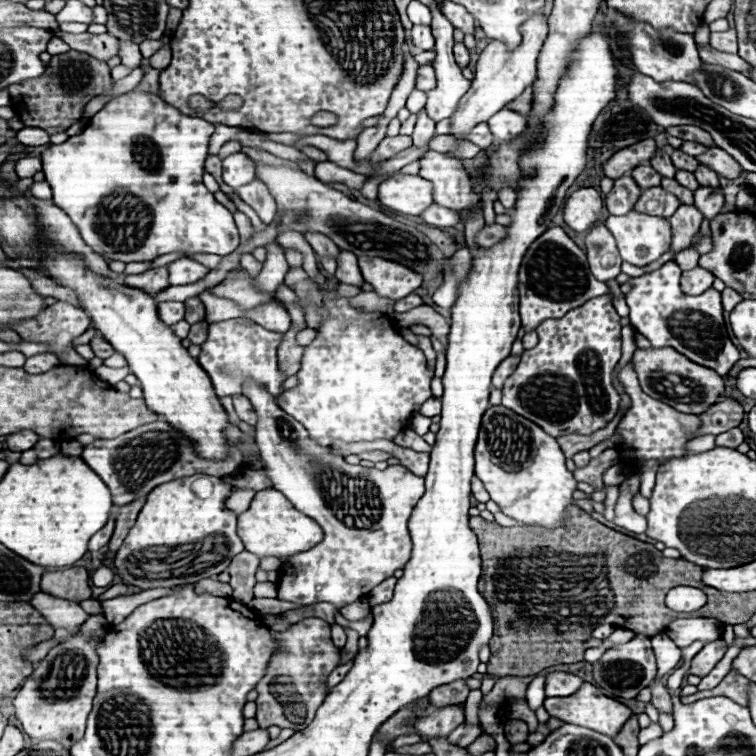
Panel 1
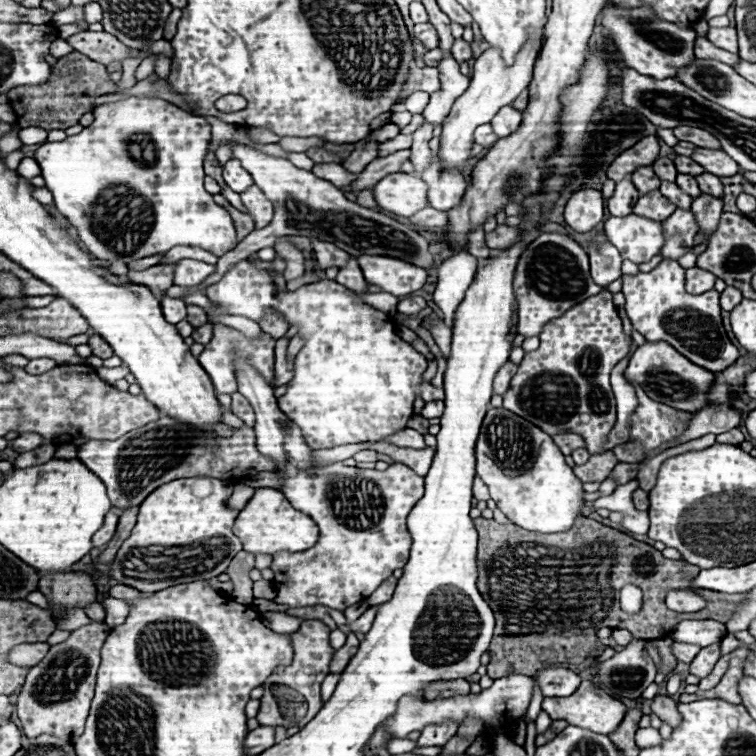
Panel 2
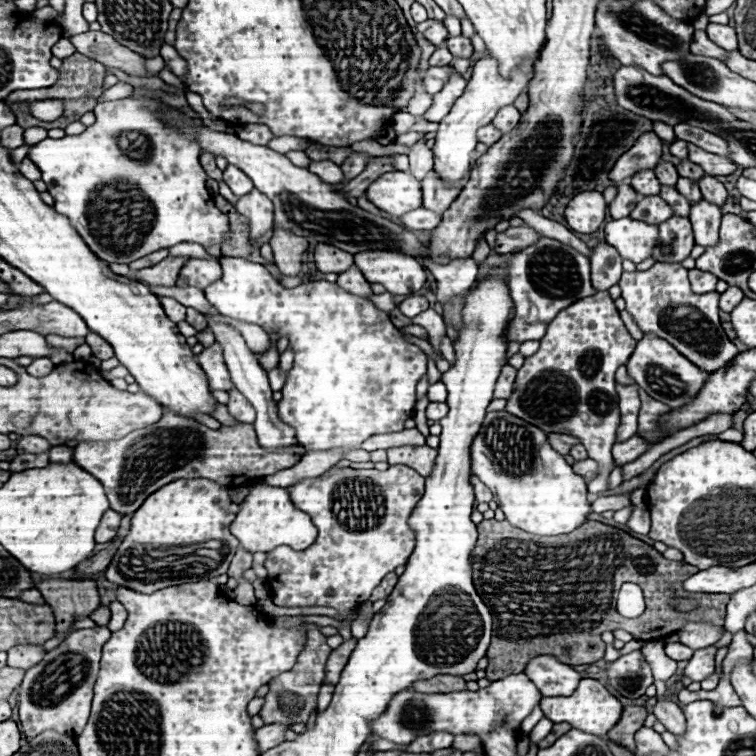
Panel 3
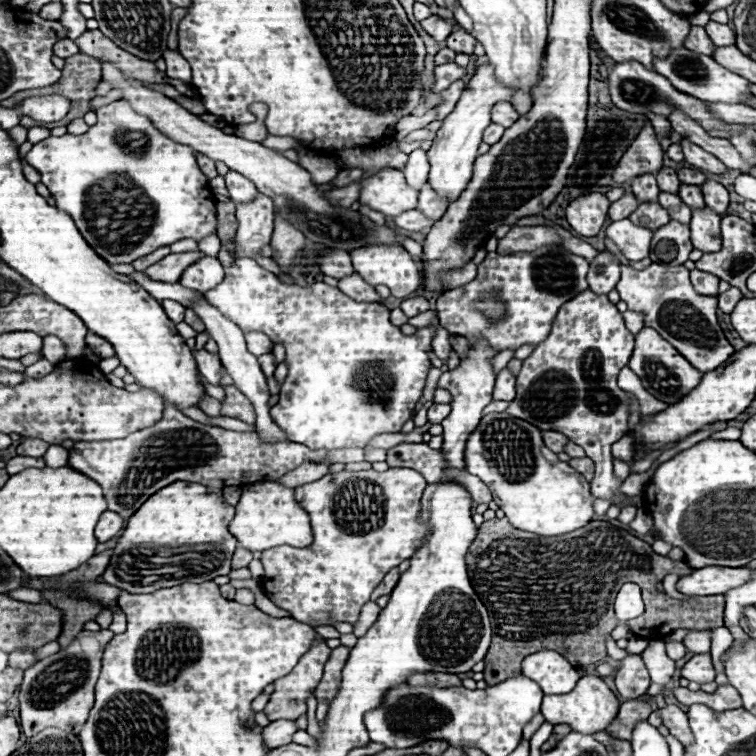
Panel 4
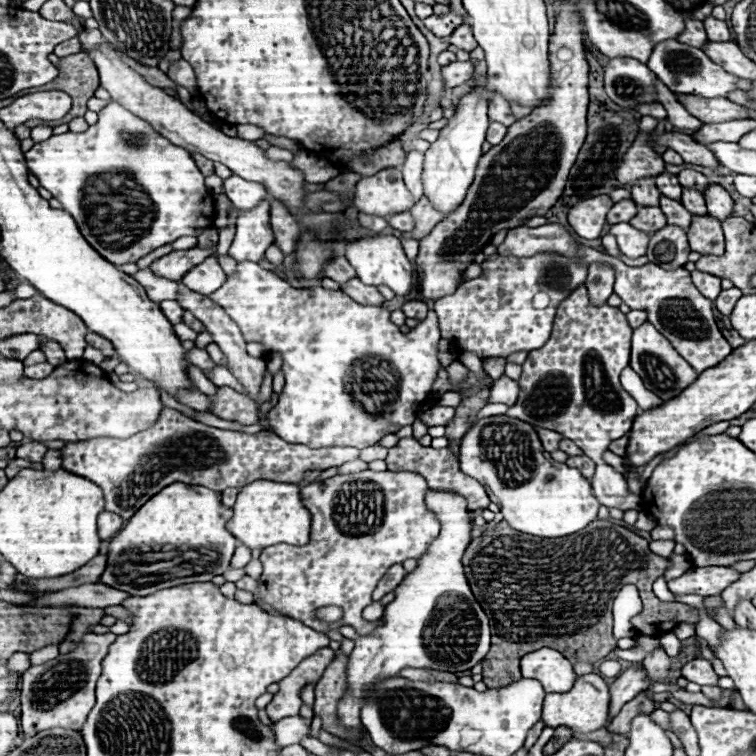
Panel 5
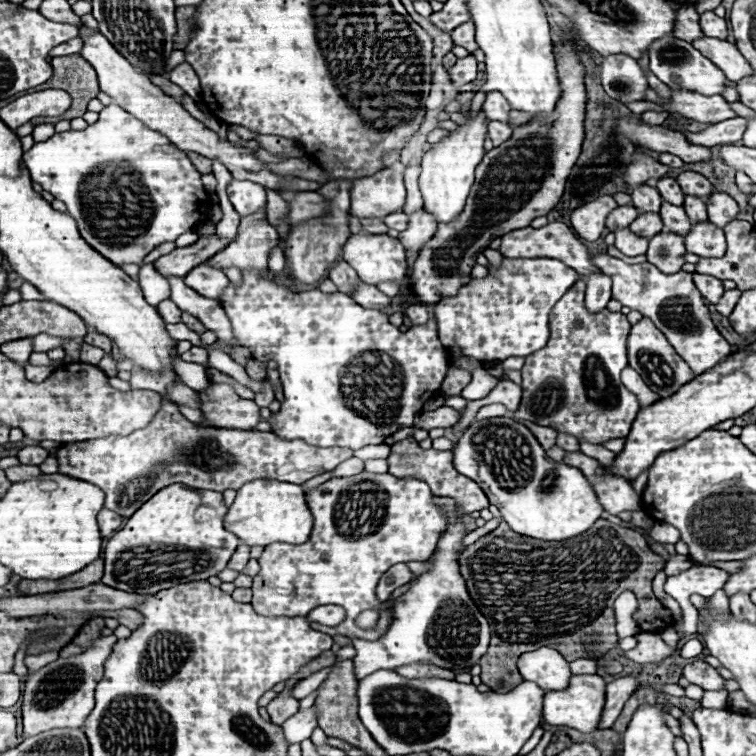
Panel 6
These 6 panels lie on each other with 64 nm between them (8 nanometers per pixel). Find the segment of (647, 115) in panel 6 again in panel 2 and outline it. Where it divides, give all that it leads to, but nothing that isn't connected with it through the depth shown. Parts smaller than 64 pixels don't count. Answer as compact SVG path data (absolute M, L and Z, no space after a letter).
M648 136L642 138L638 144L634 144L632 148L624 150L608 168L608 178L614 182L620 182L626 178L626 174L632 174L636 168L640 166L652 166L654 160L658 158L660 152L660 144L656 136Z

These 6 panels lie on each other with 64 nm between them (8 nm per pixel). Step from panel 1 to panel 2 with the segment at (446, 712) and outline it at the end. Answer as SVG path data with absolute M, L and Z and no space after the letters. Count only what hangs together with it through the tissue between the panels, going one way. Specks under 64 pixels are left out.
M450 722L450 724L444 724L444 726L430 726L430 728L424 728L418 742L416 742L416 748L426 748L426 746L444 746L452 736L456 734L456 724Z

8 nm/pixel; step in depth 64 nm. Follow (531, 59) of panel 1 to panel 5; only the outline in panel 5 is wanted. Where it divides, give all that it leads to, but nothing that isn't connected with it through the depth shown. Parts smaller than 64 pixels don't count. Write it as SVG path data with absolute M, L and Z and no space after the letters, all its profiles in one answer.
M480 78L478 84L470 94L466 94L460 104L456 106L456 114L450 118L448 126L440 130L440 136L424 154L424 172L422 172L422 186L424 194L428 196L430 204L448 216L448 212L454 212L464 200L472 180L474 180L474 170L476 164L482 156L482 142L486 140L486 130L488 130L488 100L496 92L484 92L486 78Z

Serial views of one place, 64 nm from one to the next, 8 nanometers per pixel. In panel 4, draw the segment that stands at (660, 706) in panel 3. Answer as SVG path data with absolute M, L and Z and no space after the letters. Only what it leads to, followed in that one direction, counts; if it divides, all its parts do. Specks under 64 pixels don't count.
M670 704L666 708L660 708L662 712L662 720L664 720L664 726L670 730L672 736L676 736L684 746L690 746L694 736L692 736L692 730L688 726L688 716L686 712L682 712L678 706Z

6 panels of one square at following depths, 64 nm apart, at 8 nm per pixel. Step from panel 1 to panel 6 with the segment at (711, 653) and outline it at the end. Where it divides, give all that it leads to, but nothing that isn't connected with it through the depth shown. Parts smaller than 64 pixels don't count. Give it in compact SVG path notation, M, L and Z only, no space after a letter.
M696 660L684 666L684 678L690 684L702 686L704 690L724 690L724 684L726 684L726 680L718 674L718 670L702 660Z

